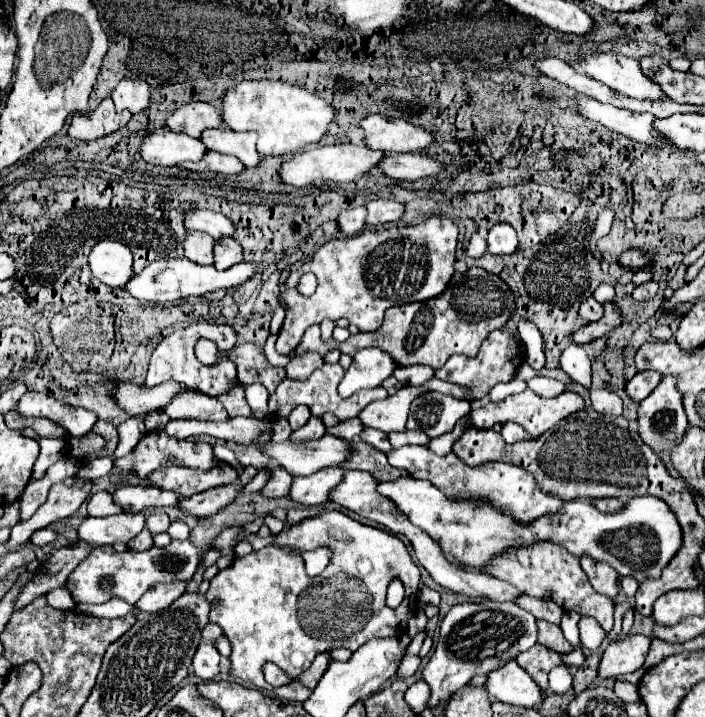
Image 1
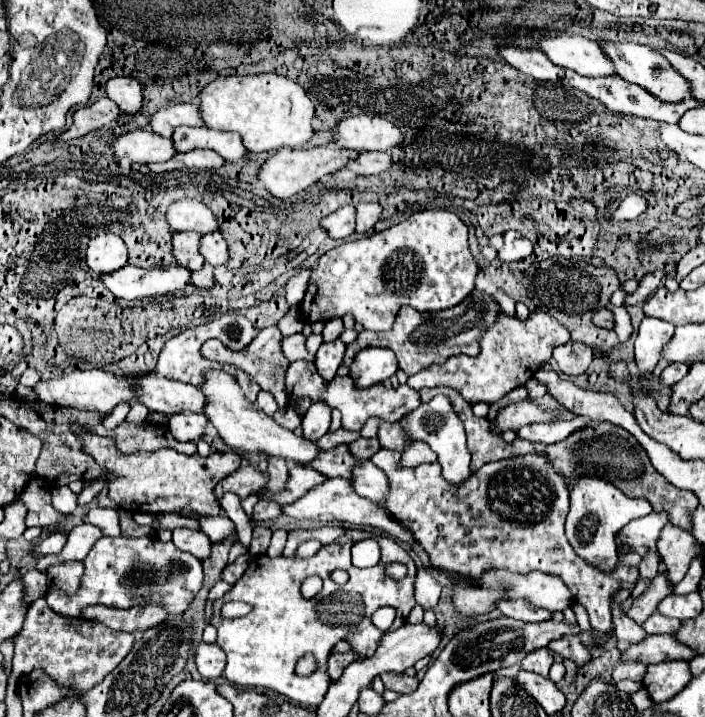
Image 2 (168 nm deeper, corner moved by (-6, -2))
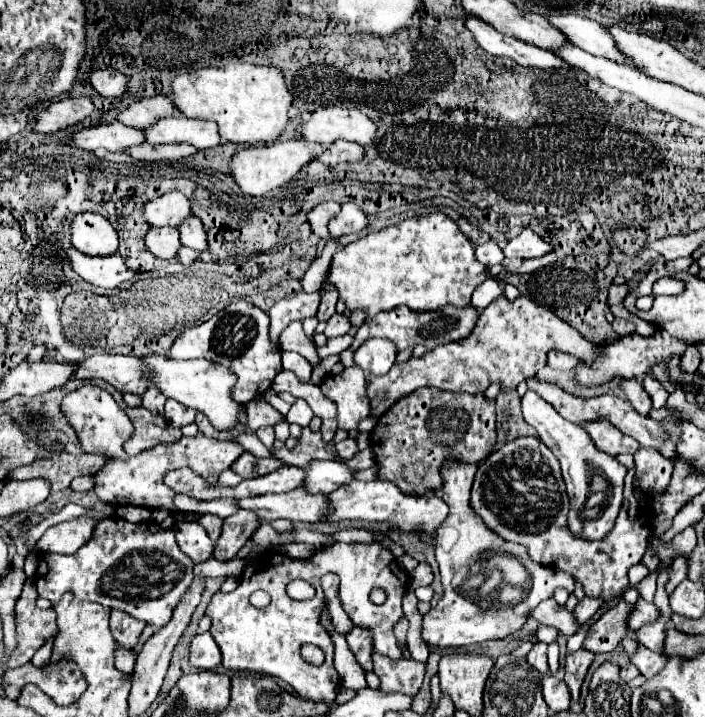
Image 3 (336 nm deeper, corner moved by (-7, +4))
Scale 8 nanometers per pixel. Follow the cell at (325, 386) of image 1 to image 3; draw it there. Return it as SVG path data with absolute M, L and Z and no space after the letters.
M359 366L345 368L341 374L327 376L321 382L323 394L337 404L337 424L339 424L341 430L355 430L355 426L359 424L359 420L363 420L363 418L369 416L369 400L367 400L365 386L367 386L367 378L365 378L365 374L363 374L363 370Z

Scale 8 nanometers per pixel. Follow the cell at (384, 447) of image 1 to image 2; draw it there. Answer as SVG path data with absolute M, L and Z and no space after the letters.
M358 438L350 444L350 450L356 458L372 458L380 450L378 438Z

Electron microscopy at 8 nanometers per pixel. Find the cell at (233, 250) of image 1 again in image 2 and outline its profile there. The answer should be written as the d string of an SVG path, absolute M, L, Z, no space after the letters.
M220 232L214 234L206 234L202 236L202 244L200 244L200 252L206 258L208 264L212 266L224 266L230 262L230 252L228 252L228 242L224 240L224 236Z

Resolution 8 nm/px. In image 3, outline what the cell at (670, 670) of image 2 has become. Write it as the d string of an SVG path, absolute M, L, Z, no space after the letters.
M639 644L639 648L631 654L631 664L635 664L645 678L653 678L657 672L661 672L663 666L665 666L665 662L667 662L665 656L659 656L659 654L643 648L641 644Z

